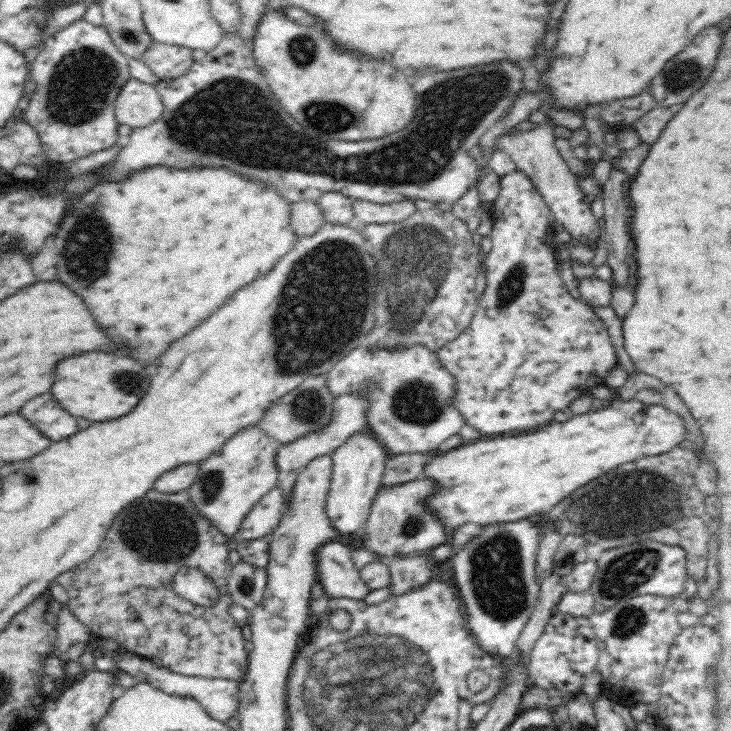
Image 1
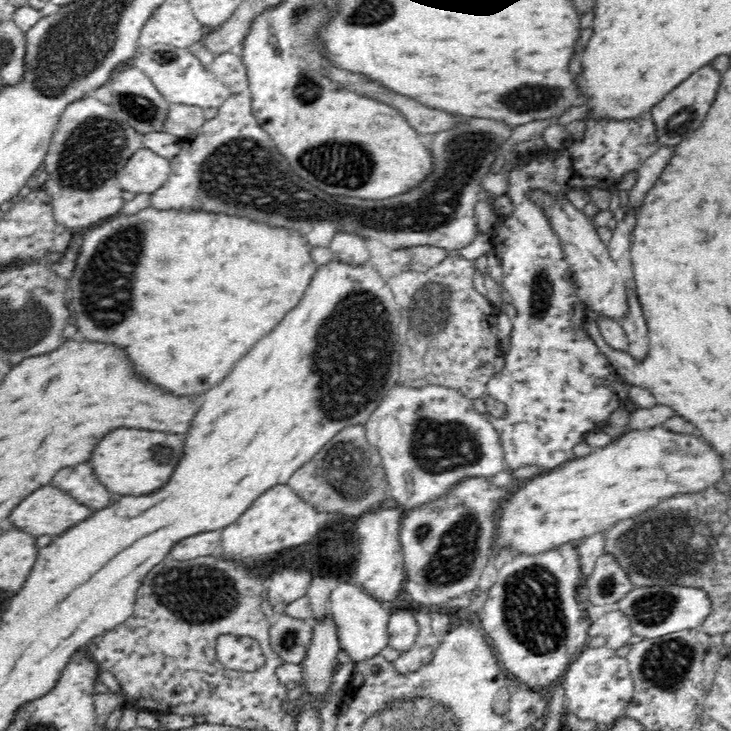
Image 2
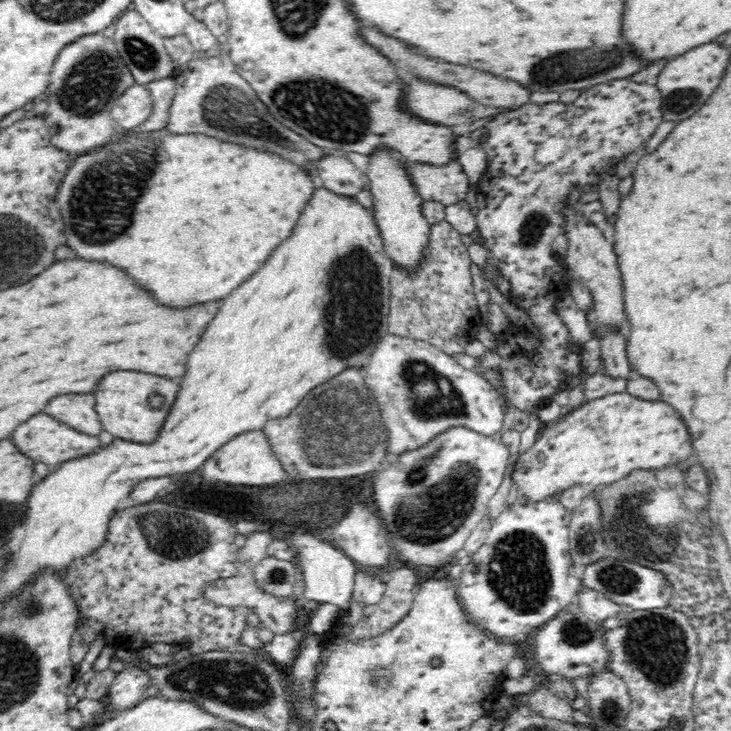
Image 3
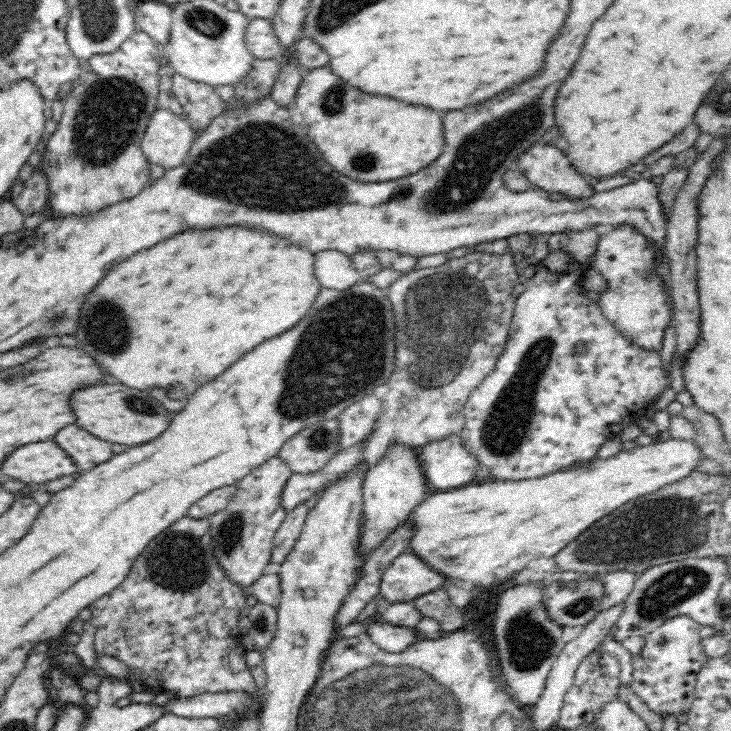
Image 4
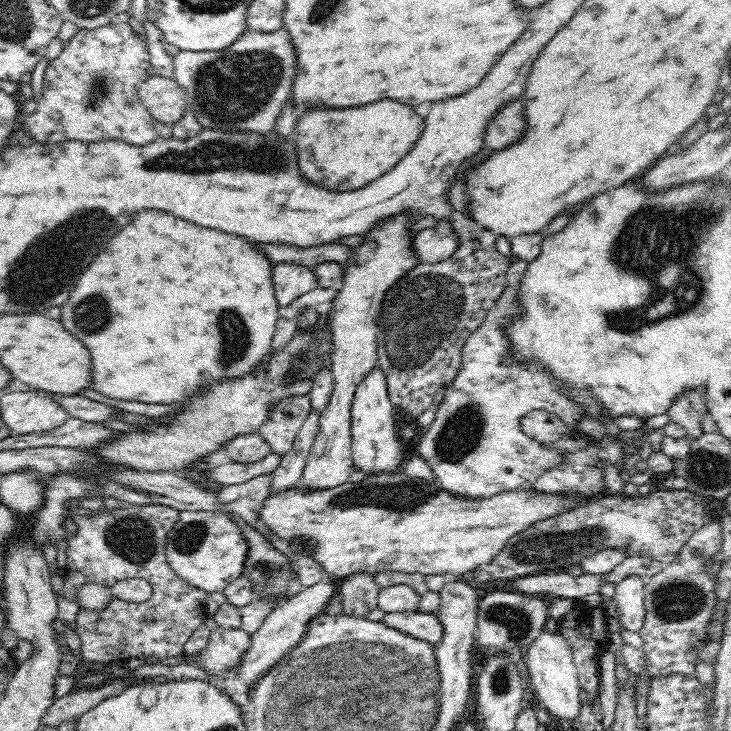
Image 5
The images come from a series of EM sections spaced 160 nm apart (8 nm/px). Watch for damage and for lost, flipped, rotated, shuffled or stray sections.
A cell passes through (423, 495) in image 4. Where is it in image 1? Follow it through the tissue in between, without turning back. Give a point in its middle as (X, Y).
(358, 468)

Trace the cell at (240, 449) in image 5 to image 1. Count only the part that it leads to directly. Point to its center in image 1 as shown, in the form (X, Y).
(230, 483)

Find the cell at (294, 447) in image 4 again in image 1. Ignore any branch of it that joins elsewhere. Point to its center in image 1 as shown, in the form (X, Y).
(308, 409)

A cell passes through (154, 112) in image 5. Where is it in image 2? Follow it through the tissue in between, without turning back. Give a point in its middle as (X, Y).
(147, 172)

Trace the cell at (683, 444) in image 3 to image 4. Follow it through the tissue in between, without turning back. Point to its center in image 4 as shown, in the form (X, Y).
(490, 533)

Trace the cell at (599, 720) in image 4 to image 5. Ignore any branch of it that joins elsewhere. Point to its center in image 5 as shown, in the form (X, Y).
(551, 663)

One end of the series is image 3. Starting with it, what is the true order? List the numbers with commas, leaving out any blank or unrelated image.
3, 2, 1, 4, 5

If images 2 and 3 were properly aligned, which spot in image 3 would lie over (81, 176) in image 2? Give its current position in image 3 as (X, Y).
(74, 101)

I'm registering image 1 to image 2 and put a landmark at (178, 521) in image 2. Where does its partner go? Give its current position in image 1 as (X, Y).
(153, 459)

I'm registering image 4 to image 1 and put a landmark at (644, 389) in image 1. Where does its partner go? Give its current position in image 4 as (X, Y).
(683, 420)

